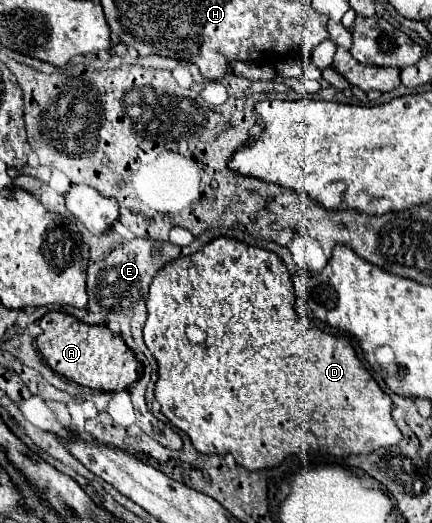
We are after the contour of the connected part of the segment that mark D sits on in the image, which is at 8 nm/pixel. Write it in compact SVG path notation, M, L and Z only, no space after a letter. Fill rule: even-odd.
M217 238L209 242L203 250L183 256L167 264L159 270L155 280L151 282L151 292L147 298L147 322L143 326L143 340L159 366L159 380L155 384L155 400L161 404L161 414L183 430L193 446L203 454L233 454L237 464L245 470L263 470L279 466L291 454L331 454L331 456L349 456L349 454L371 454L377 448L395 446L401 442L401 432L391 418L391 398L379 388L379 384L371 378L371 374L363 368L351 342L343 336L323 334L315 324L311 324L305 316L295 312L295 292L283 262L267 250L247 246L243 242L231 238ZM187 326L197 326L205 332L205 340L201 344L193 344L187 338Z

